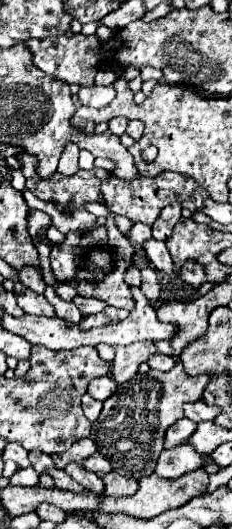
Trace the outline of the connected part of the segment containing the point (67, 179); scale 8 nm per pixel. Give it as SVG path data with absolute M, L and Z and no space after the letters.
M19 154L23 162L23 176L27 178L27 190L31 190L37 198L53 204L69 204L69 212L75 208L83 208L87 202L101 202L101 182L109 178L109 172L103 168L79 170L73 176L53 174L53 178L43 180L37 178L35 164L37 158L29 158L27 154Z

